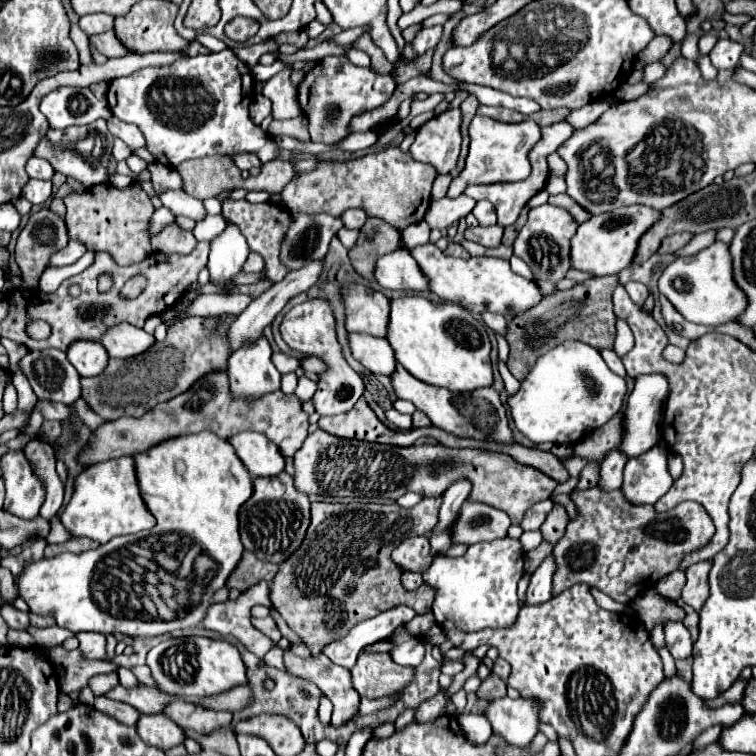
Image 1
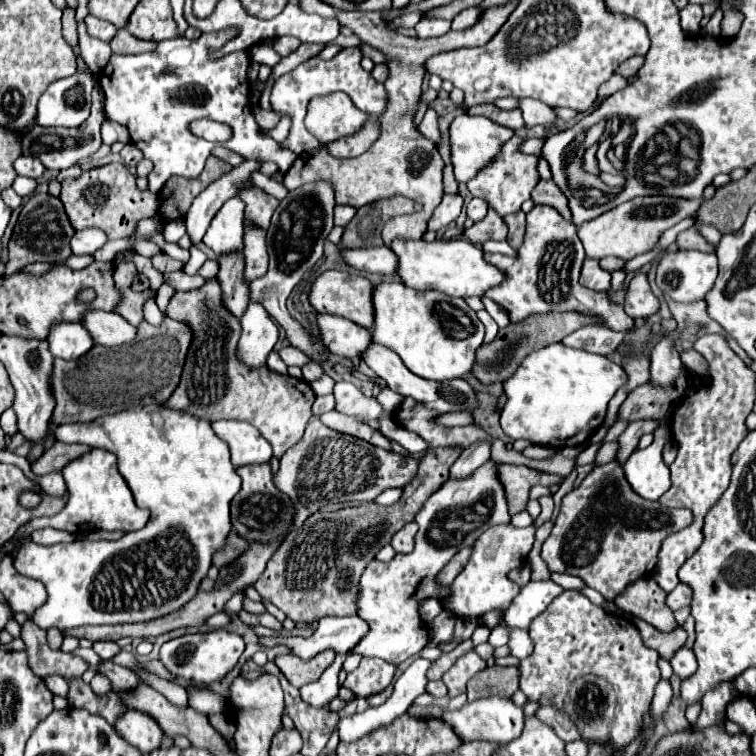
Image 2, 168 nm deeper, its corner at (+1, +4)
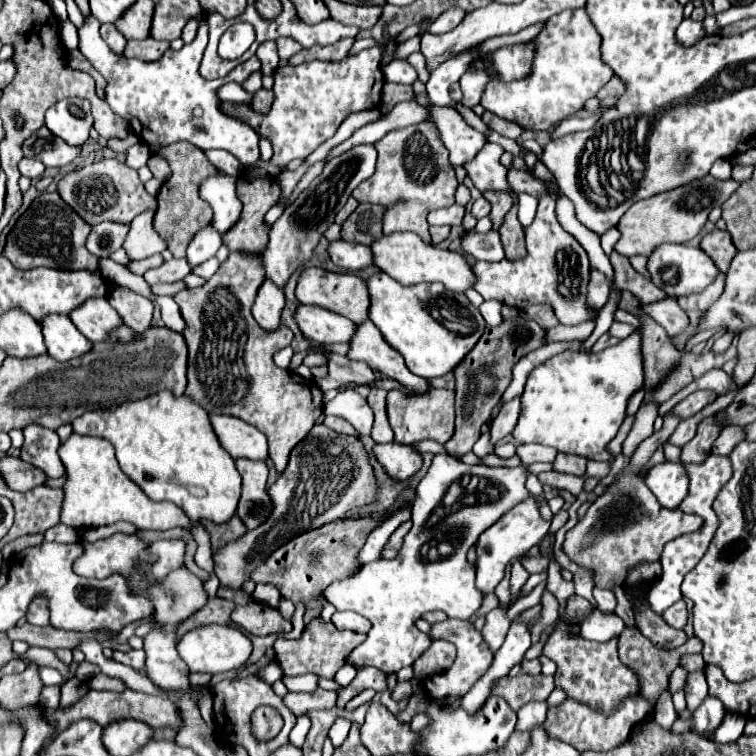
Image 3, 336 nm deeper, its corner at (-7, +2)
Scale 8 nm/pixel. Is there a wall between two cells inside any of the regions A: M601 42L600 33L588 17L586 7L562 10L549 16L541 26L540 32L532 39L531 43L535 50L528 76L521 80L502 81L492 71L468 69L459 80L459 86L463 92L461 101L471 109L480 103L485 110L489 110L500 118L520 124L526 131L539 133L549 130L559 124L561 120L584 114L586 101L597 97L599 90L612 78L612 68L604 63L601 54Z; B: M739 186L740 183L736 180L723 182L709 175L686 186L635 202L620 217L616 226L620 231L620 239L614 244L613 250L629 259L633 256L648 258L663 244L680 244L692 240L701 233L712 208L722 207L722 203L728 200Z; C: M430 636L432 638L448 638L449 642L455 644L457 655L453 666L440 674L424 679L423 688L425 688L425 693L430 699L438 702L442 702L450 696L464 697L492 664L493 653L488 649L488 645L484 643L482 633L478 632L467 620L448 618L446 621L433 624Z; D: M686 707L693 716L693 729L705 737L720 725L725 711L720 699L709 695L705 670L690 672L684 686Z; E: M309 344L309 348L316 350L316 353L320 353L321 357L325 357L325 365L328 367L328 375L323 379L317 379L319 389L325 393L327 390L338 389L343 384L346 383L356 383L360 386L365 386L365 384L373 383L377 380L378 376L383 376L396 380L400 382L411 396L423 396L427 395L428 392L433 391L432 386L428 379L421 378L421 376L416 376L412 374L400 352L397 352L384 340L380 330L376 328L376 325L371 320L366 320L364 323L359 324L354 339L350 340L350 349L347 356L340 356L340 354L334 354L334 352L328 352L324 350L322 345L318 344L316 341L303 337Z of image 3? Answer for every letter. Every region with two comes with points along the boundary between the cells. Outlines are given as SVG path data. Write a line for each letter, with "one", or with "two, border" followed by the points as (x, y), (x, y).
A: two, border (494, 74), (484, 85), (479, 102)
B: one
C: one
D: two, border (708, 695), (693, 710), (693, 713)
E: two, border (346, 356), (352, 359), (363, 360), (378, 375)

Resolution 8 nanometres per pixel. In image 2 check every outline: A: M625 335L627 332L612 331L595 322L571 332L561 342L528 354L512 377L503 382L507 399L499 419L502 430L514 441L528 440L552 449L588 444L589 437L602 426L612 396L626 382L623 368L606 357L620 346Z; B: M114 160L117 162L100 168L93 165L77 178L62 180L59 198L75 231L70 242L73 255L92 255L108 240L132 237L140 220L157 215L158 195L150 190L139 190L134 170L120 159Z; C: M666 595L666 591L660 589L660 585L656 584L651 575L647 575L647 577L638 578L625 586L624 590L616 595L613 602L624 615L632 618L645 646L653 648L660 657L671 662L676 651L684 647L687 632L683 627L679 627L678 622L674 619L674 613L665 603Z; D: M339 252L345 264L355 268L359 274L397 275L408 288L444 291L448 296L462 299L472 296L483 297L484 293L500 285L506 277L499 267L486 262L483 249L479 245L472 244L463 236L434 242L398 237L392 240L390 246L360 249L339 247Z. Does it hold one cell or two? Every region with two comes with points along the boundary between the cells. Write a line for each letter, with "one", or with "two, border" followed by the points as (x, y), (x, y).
A: two, border (560, 342), (569, 347), (585, 349), (605, 357)
B: two, border (75, 231), (84, 227), (98, 227), (109, 239)
C: two, border (632, 618), (639, 617), (662, 632), (668, 632), (676, 626), (678, 627)
D: two, border (389, 246), (397, 262), (396, 274)

